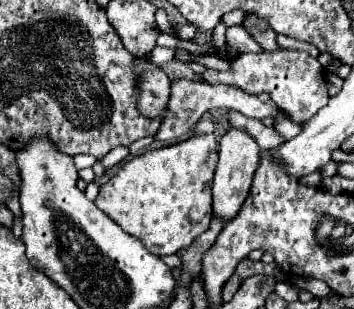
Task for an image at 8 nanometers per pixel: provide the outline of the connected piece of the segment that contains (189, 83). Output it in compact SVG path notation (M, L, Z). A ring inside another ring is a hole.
M179 78L172 81L168 113L166 113L166 119L162 121L162 125L160 125L158 133L156 133L156 139L158 141L170 141L170 139L176 139L180 135L184 135L186 131L190 131L200 121L200 117L206 111L218 109L218 107L234 109L234 111L238 111L238 113L242 113L242 115L246 115L250 119L264 119L264 117L280 115L280 109L276 107L276 103L272 103L272 101L262 103L256 95L248 95L238 87L232 87L232 85L208 85L204 81Z

